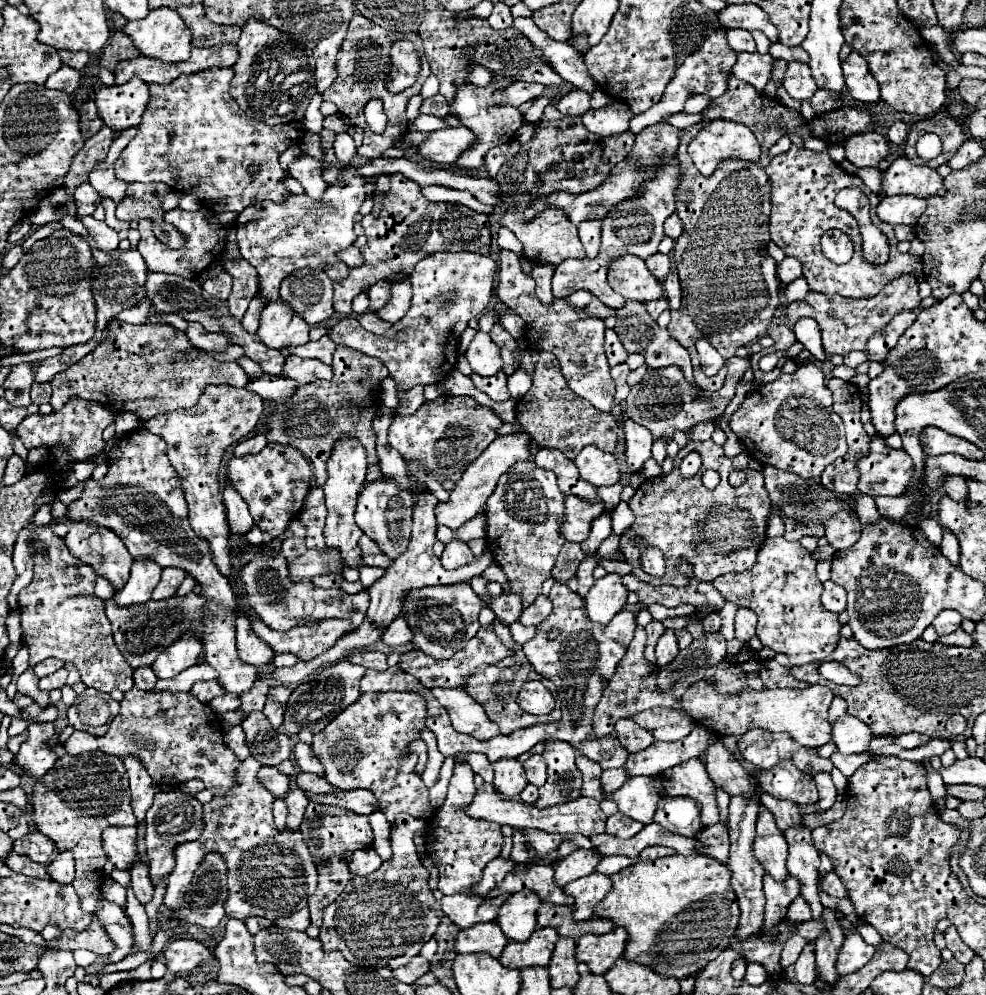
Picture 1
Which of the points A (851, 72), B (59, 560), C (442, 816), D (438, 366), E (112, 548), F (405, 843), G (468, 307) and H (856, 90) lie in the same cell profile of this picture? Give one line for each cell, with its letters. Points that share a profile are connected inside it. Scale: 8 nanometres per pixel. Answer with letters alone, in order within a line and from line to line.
A H
B
C
D G
E
F

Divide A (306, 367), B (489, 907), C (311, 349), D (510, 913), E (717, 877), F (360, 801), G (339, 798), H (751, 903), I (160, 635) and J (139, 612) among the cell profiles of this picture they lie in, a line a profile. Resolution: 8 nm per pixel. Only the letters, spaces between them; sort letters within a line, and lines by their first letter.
A
B
C
D
E
F G
H
I J

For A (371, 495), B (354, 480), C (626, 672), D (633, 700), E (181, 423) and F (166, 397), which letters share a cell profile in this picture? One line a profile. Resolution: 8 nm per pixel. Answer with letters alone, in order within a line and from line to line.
A
B
C D
E
F

